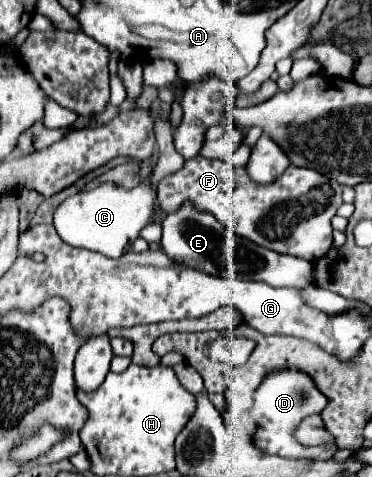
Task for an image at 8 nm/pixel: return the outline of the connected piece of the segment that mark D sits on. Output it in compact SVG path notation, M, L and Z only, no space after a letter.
M282 370L276 374L270 374L264 378L264 382L258 386L254 394L254 408L250 412L252 418L256 418L256 430L254 430L254 444L264 450L266 454L276 454L282 458L312 458L312 460L330 460L336 452L336 446L318 446L318 448L306 448L294 442L292 430L300 424L302 418L310 414L320 414L326 406L324 394L316 390L314 382L300 374L298 370Z

